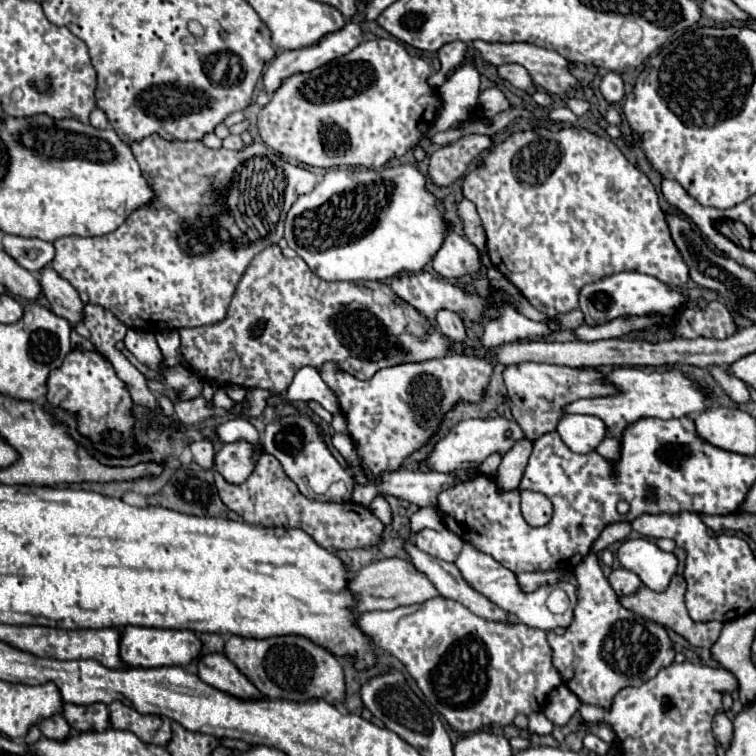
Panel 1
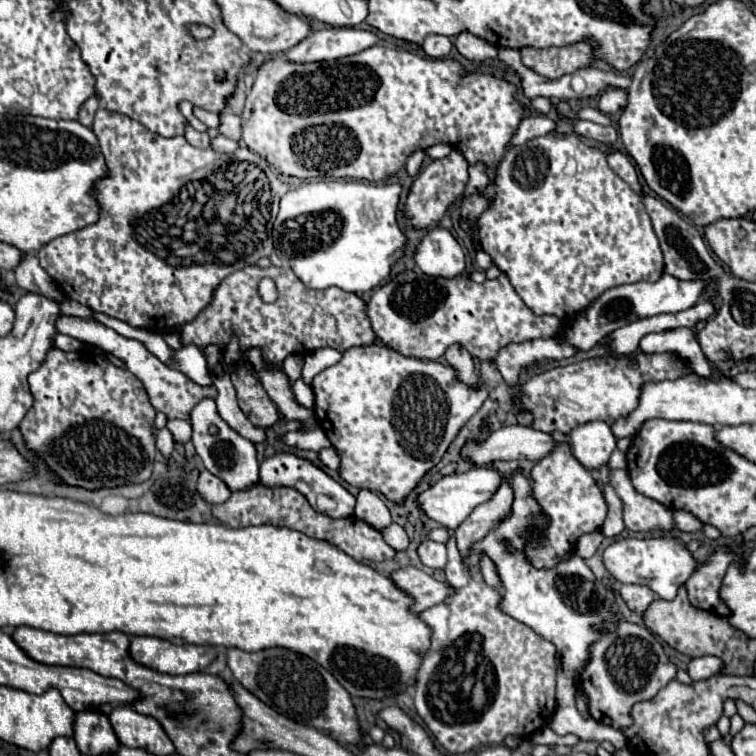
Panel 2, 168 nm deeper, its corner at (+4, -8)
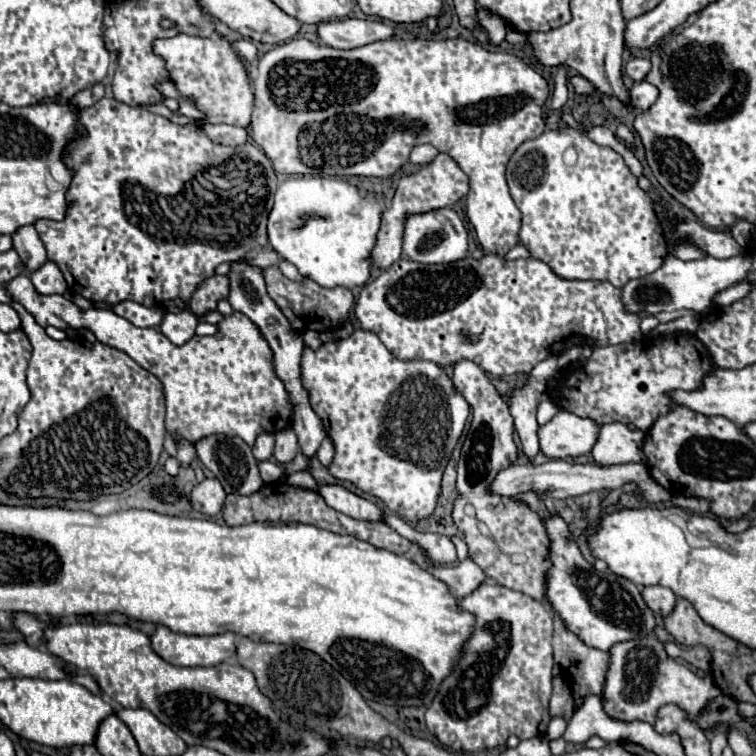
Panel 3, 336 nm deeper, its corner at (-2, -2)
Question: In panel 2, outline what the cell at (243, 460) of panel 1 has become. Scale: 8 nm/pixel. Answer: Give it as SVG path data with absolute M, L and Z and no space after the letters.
M202 470L198 478L198 494L208 504L222 504L230 498L232 492L228 490L228 486L224 486L224 482L220 482L220 478L210 476L208 470Z

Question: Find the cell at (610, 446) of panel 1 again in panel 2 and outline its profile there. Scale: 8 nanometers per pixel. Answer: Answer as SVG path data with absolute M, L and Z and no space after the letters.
M602 466L600 468L600 474L602 474L602 484L604 484L604 498L606 498L606 504L608 504L608 516L604 520L604 526L602 526L602 532L604 536L610 536L610 538L616 538L622 530L624 530L624 522L622 522L622 502L620 498L616 496L616 492L612 490L612 486L608 486L608 472L610 468L608 466Z

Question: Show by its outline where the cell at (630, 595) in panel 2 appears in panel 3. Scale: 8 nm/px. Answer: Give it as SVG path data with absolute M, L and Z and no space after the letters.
M644 586L642 598L646 600L648 608L660 616L670 614L674 608L674 602L676 602L674 592L670 588L664 588L664 586Z

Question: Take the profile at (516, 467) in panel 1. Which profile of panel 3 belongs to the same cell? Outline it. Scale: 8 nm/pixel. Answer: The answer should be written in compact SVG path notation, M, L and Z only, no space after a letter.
M466 558L460 564L454 564L450 568L432 564L430 572L434 574L434 578L442 580L450 588L450 594L456 596L456 598L462 598L462 596L470 594L472 590L476 590L476 586L480 582L486 580L486 576L480 570L480 566L474 560L470 560L470 558Z

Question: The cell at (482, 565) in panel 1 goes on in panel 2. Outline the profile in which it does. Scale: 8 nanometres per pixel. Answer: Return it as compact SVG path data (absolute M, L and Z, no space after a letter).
M514 470L512 478L512 490L514 490L514 502L512 502L512 514L500 522L496 528L488 532L484 540L472 546L470 556L464 560L470 568L478 570L480 554L486 552L498 566L498 574L504 586L504 598L500 602L500 608L516 618L518 622L524 622L536 634L548 638L556 650L558 650L558 686L556 686L556 712L550 720L550 728L558 734L576 734L580 740L608 740L616 748L626 748L626 736L622 730L616 730L612 726L604 726L602 722L596 722L594 718L584 720L580 718L574 702L576 694L576 682L580 672L584 670L586 662L590 660L590 646L602 636L602 632L614 632L620 622L620 612L616 608L616 594L604 586L592 570L584 564L584 560L570 552L570 558L564 558L554 568L534 568L532 562L526 558L526 548L530 544L542 544L544 542L544 530L548 528L548 516L542 510L542 506L532 496L532 486L528 476L522 474L522 470Z

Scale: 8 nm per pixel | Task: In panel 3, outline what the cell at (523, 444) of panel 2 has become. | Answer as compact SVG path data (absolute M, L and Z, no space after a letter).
M560 410L548 424L538 428L540 452L548 458L574 458L588 454L596 442L598 424Z

